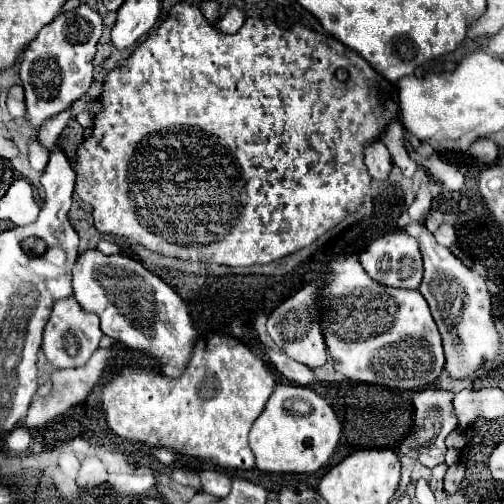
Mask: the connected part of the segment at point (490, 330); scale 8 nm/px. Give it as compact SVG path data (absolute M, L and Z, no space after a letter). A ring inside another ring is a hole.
M407 224L401 228L403 232L407 232L409 236L417 238L421 254L423 254L423 280L419 286L419 292L423 294L423 298L429 302L431 314L435 318L435 324L439 326L439 332L443 336L443 348L445 348L445 370L453 376L453 378L465 378L469 374L473 374L477 368L481 368L483 362L487 360L495 360L497 352L499 352L499 334L495 330L493 324L493 304L491 304L491 294L487 290L485 280L471 268L467 268L449 248L437 244L435 236L423 226L423 224Z

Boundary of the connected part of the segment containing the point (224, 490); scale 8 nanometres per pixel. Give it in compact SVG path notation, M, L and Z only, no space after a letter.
M215 470L201 472L199 492L205 492L217 500L223 500L229 494L229 488L231 488L231 480L223 472L215 472Z

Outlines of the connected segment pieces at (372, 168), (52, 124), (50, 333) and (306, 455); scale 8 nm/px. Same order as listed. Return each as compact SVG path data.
M373 140L365 146L365 166L369 168L369 174L375 180L385 180L389 176L393 162L387 146L381 140Z
M71 108L65 110L65 112L61 112L61 114L57 114L49 122L45 122L45 126L41 128L41 134L39 134L45 148L49 148L49 150L53 148L53 140L57 140L57 136L61 134L61 130L67 126L69 116L73 116L73 110Z
M73 296L65 298L65 300L57 300L57 304L53 306L51 318L43 330L43 354L45 358L55 366L55 368L73 368L73 366L81 366L89 360L89 356L99 348L101 342L101 328L99 328L99 320L97 316L93 316L91 312L85 312L81 308L81 304L77 304L77 300Z
M279 384L271 394L263 414L249 432L249 446L261 472L317 472L327 464L341 438L341 422L333 408L311 388L297 384Z

